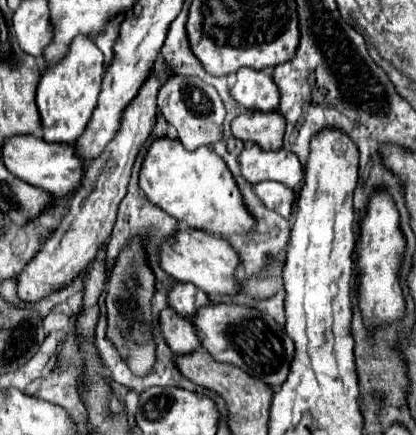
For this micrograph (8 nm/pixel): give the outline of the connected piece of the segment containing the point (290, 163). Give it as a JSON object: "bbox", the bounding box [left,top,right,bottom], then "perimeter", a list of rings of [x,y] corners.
{"bbox":[239,144,303,188],"perimeter":[[[249,144],[241,152],[239,162],[243,176],[253,184],[265,180],[283,182],[291,188],[299,188],[303,184],[303,166],[297,154],[285,148],[277,152],[265,152],[263,148],[257,148],[257,144]]]}

